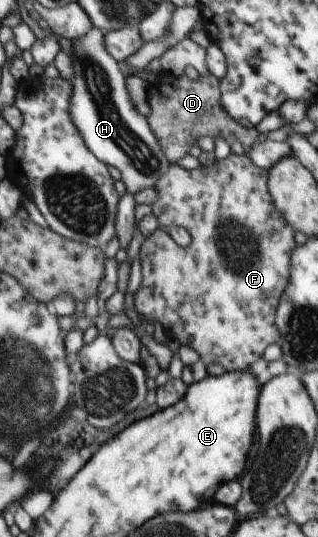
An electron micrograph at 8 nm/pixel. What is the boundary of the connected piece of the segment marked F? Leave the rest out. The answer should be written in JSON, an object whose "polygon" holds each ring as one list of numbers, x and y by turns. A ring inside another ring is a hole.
{"polygon":[[229,154,225,159,215,160,210,166,201,165,195,170,187,171,176,163,171,163,165,175,156,183,158,199,152,203,152,213,158,219,159,227,147,236,141,246,140,263,142,265,142,284,136,293,134,300,139,313,145,315,149,321,159,321,167,335,173,339,179,339,181,345,192,347,200,355,200,360,207,365,220,365,223,371,240,372,247,371,256,361,262,358,265,349,271,344,277,344,281,340,279,329,276,326,276,309,280,297,284,294,290,278,290,260,292,251,296,248,295,230,279,213,273,198,268,190,268,175,266,169,260,168,248,155],[165,227,183,227,191,236,191,244,185,248,179,246,165,232]]}

